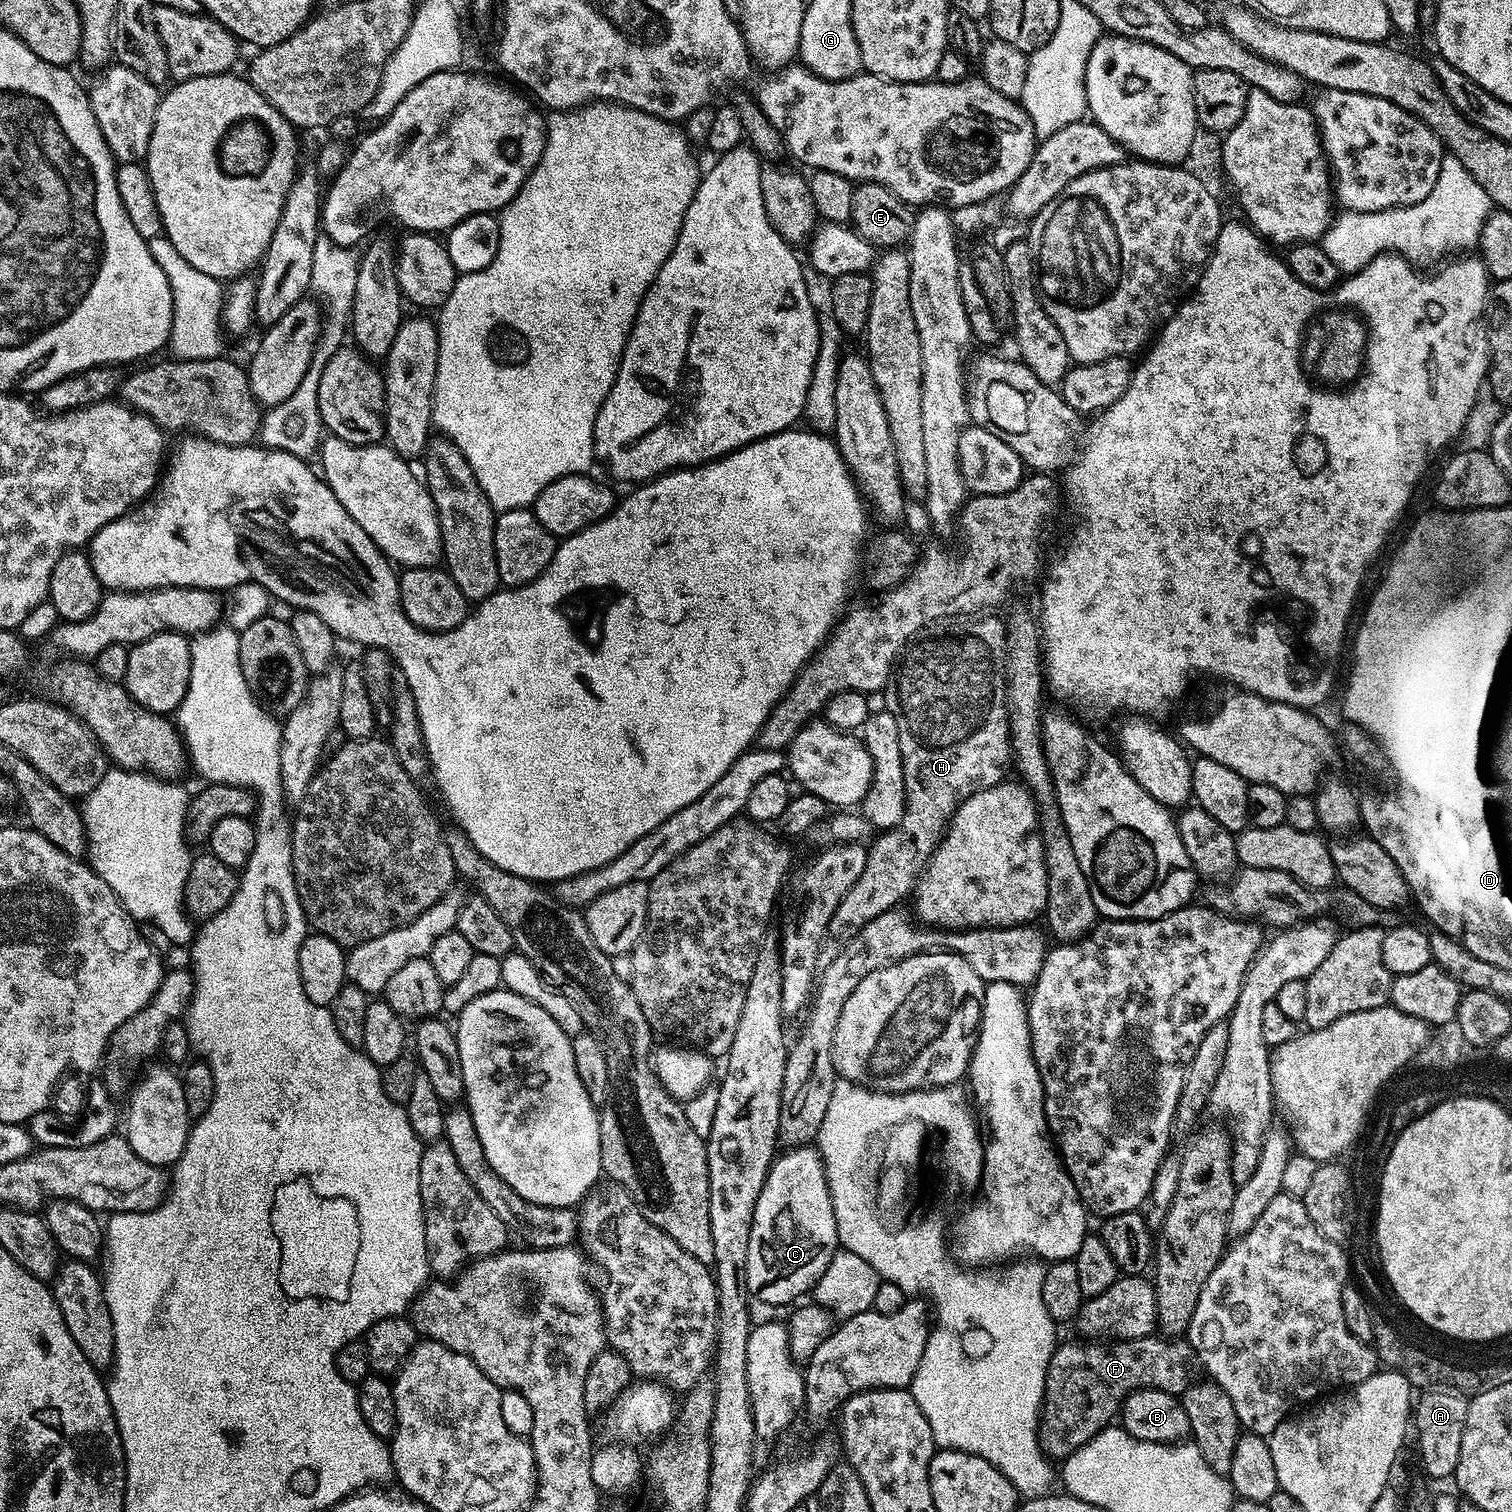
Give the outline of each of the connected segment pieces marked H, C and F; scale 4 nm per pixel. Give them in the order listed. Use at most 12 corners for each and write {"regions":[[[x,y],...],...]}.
{"regions":[[[945,619],[883,693],[904,813],[820,949],[909,899],[1009,771],[1004,620]],[[812,1146],[781,1151],[754,1206],[749,1297],[799,1301],[837,1249]],[[1184,1338],[1061,1343],[1040,1403],[1053,1462],[1117,1419],[1130,1393],[1194,1383]]]}

